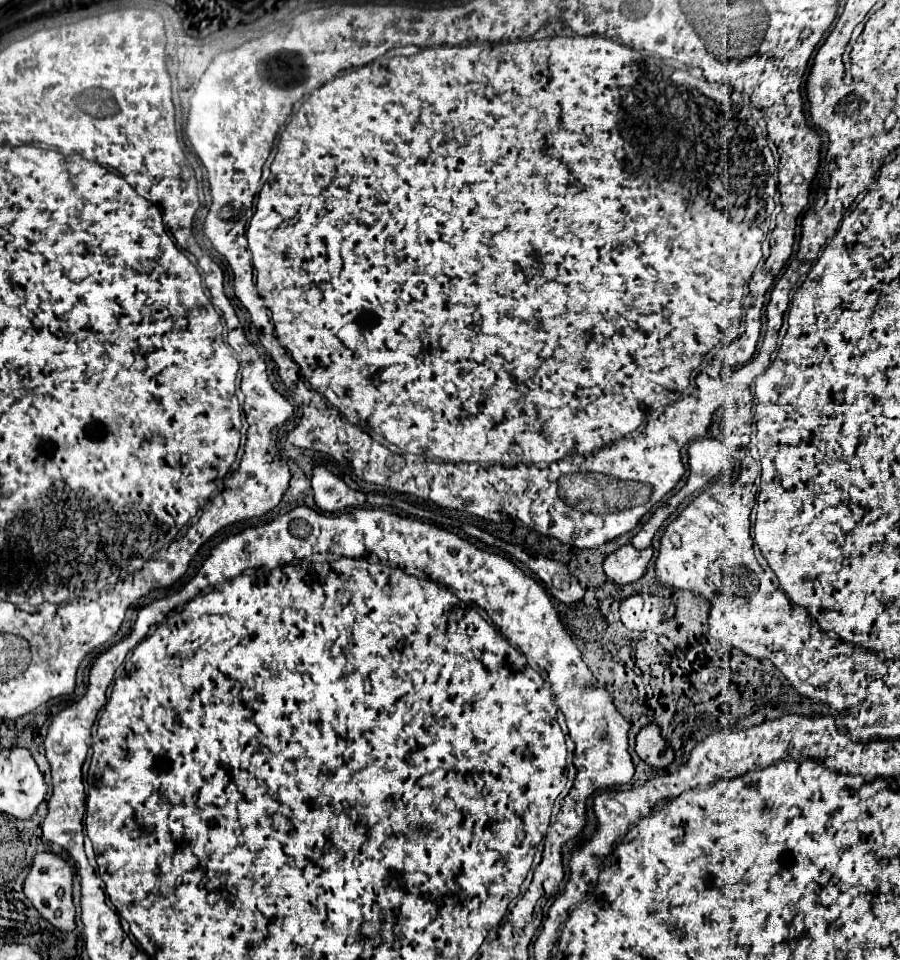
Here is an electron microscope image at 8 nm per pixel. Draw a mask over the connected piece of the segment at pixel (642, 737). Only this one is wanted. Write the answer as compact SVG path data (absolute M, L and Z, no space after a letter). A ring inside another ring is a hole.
M650 723L636 735L636 753L650 767L668 767L674 761L674 751L668 749L660 735L660 727Z

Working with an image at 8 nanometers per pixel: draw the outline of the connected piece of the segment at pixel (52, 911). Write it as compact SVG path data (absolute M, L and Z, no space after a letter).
M40 853L34 857L34 863L32 863L26 883L24 883L24 893L30 899L30 903L38 909L38 913L48 923L52 923L56 929L60 929L64 933L70 933L76 927L76 923L74 923L76 909L72 903L72 877L74 877L72 869L62 857L58 857L54 853Z

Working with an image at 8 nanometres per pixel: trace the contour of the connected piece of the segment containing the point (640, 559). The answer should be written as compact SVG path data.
M624 545L604 559L604 573L608 575L610 581L626 585L638 581L646 573L650 559L652 559L652 547L640 551L632 545Z

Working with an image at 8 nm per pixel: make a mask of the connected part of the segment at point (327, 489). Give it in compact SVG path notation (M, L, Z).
M322 465L314 467L310 483L312 483L316 505L328 513L342 511L348 507L360 507L366 501L365 494L348 487L340 477L330 473Z

